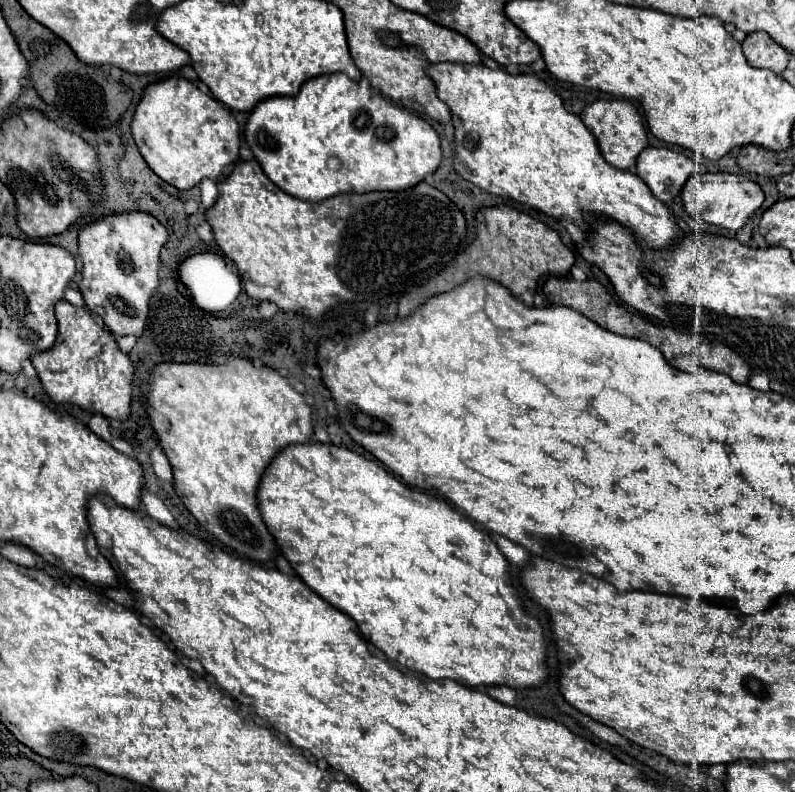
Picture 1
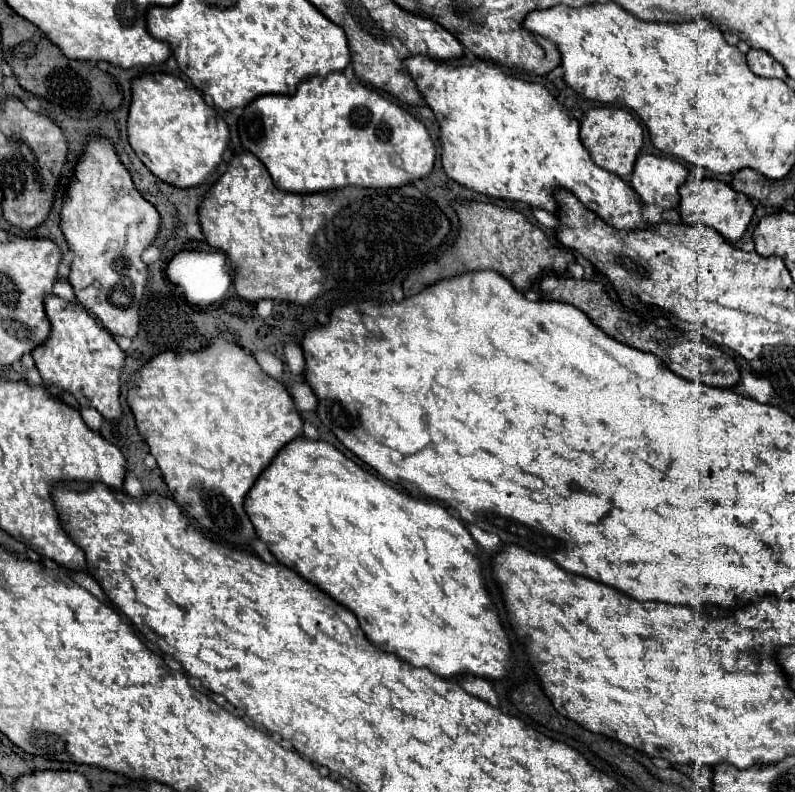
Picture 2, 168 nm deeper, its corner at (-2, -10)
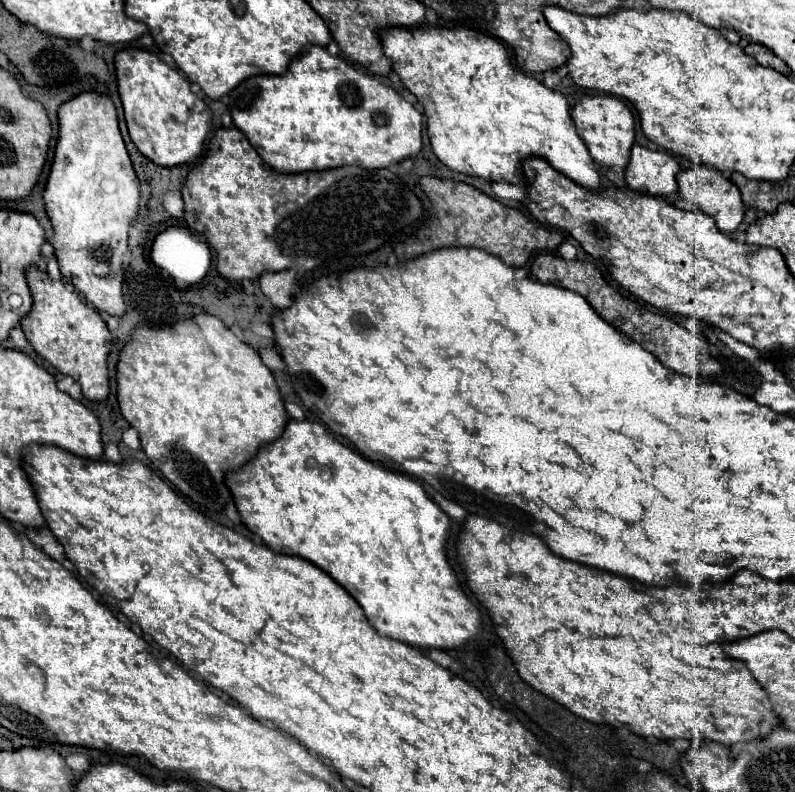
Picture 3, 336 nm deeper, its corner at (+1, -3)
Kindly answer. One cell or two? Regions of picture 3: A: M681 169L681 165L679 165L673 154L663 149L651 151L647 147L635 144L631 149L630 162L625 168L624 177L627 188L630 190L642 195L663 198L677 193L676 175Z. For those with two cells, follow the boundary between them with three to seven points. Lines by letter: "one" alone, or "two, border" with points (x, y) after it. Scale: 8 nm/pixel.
A: one

